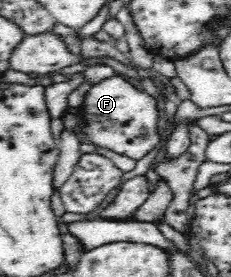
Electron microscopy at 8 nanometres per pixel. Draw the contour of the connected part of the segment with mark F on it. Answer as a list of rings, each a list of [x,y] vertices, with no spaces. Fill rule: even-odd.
[[[117,74],[92,86],[83,103],[63,117],[63,126],[81,144],[93,144],[131,160],[141,160],[161,144],[159,118],[157,98],[135,82]]]

